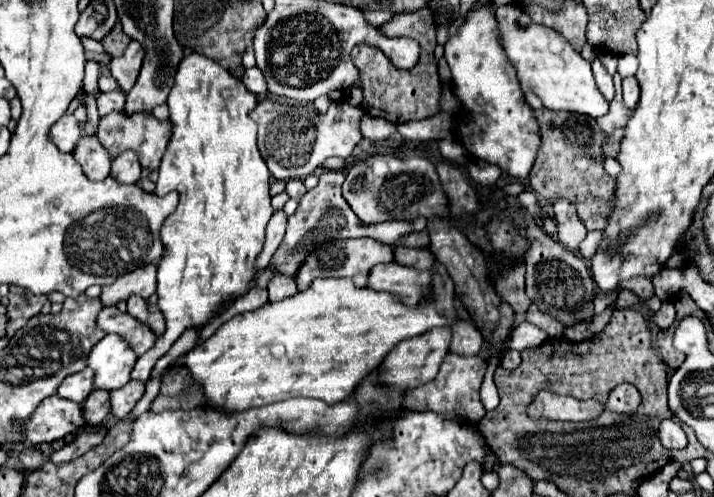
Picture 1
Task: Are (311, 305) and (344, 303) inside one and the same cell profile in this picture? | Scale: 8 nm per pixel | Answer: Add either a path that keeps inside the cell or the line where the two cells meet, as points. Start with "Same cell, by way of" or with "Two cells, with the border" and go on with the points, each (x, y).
Same cell, by way of (340, 290)

